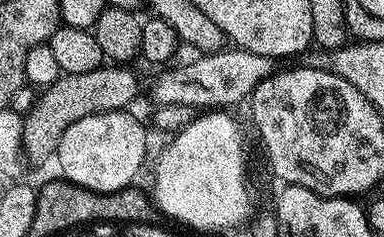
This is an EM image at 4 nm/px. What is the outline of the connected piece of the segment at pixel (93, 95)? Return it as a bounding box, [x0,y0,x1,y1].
[23,65,139,159]

